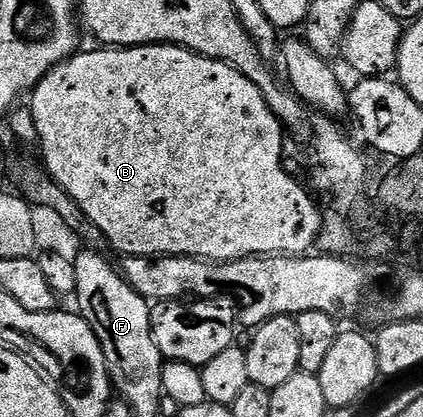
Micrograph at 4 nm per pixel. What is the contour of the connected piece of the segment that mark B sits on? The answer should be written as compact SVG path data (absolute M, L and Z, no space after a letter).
M158 43L158 44L156 44L156 45L130 45L130 46L128 46L128 47L93 47L93 48L97 48L97 49L93 49L93 50L91 50L91 51L90 51L90 53L84 53L84 51L78 51L78 52L76 52L76 53L74 53L74 54L73 54L73 56L72 56L72 57L70 57L70 58L68 58L68 59L67 59L67 60L66 60L66 61L64 61L64 63L62 63L62 64L61 64L61 65L57 65L57 66L55 66L55 68L53 68L53 70L51 70L51 72L49 72L49 74L48 74L48 75L46 75L46 76L45 76L45 77L44 77L44 79L43 79L43 80L42 80L42 81L40 81L40 82L39 82L39 83L38 83L38 84L37 84L37 88L36 88L36 89L34 89L34 90L32 90L32 93L31 93L31 98L32 98L32 97L33 97L33 103L32 103L32 102L31 102L31 110L32 110L32 112L33 112L33 115L34 115L34 121L35 121L35 127L37 127L37 128L38 128L38 142L39 142L39 148L40 148L40 147L41 147L41 153L42 153L42 155L43 155L43 156L45 156L45 161L44 161L44 160L43 160L43 165L44 165L44 168L45 168L45 169L46 169L46 170L47 170L47 173L48 173L48 176L50 176L50 177L52 177L52 178L53 178L53 180L54 180L54 181L56 181L56 182L57 182L57 184L58 184L58 185L61 185L61 186L62 186L62 187L63 187L63 191L67 191L67 195L71 195L71 199L75 199L75 203L76 203L76 204L77 204L77 205L78 205L78 207L80 207L80 208L81 208L81 209L82 209L82 211L83 211L83 212L84 212L84 213L85 213L85 215L86 215L86 217L88 217L88 218L89 218L89 221L90 221L90 222L91 222L91 223L95 223L95 227L99 227L99 231L103 231L103 235L104 235L104 236L105 236L105 238L106 238L106 239L108 239L108 241L109 241L109 243L110 243L110 246L112 246L112 248L113 248L113 249L114 249L114 250L115 250L115 249L116 249L116 248L117 248L117 249L118 249L118 251L119 251L119 252L118 252L118 254L121 254L121 255L124 255L124 256L126 256L126 257L166 257L166 256L167 256L167 255L175 255L175 256L176 256L176 257L199 257L199 258L202 258L202 259L204 259L204 260L206 260L206 261L238 261L238 260L239 260L239 259L243 259L243 258L244 258L244 257L264 257L264 256L266 256L266 255L305 255L305 254L308 254L308 253L309 253L309 252L310 252L310 250L312 250L312 249L313 249L313 248L314 248L314 246L316 246L316 244L317 244L317 236L318 236L318 235L319 235L319 231L320 231L320 230L321 230L321 218L322 218L322 216L323 216L323 213L322 213L322 210L320 210L320 211L319 211L319 210L317 210L317 205L316 205L316 203L315 203L315 202L313 202L313 201L312 201L312 199L311 199L311 198L309 198L309 197L308 197L308 195L307 195L307 194L305 194L305 189L304 189L304 187L303 187L303 186L301 186L301 184L302 184L302 182L301 182L301 181L300 181L300 180L298 180L298 178L295 178L295 177L292 177L292 175L291 175L291 174L289 174L289 172L287 172L287 170L285 170L285 161L284 161L284 160L283 160L283 156L282 156L282 157L281 157L281 137L282 137L282 138L283 138L283 130L282 130L282 128L281 128L281 122L280 122L280 121L278 121L278 120L277 120L277 117L276 117L276 115L275 115L275 114L274 114L274 113L273 113L273 112L271 112L271 110L270 110L270 109L269 109L269 108L268 108L268 107L267 107L267 103L266 103L266 102L265 102L265 100L264 100L264 99L263 99L263 95L262 95L262 94L261 94L261 92L260 92L260 91L259 91L259 87L255 87L255 83L251 83L251 79L250 79L250 78L249 78L249 77L244 77L244 75L242 75L242 73L241 73L241 72L239 72L239 70L238 70L238 69L236 69L236 68L235 68L235 67L231 67L231 66L230 66L230 65L228 65L228 64L227 64L227 63L223 63L223 62L222 62L222 61L216 61L216 59L215 59L215 58L213 58L213 57L204 57L204 56L203 56L203 55L199 55L199 54L198 54L198 53L192 53L192 52L191 52L191 50L190 50L190 49L186 49L186 48L184 48L184 47L182 47L182 46L179 46L179 45L167 45L167 44L164 44L164 43Z

